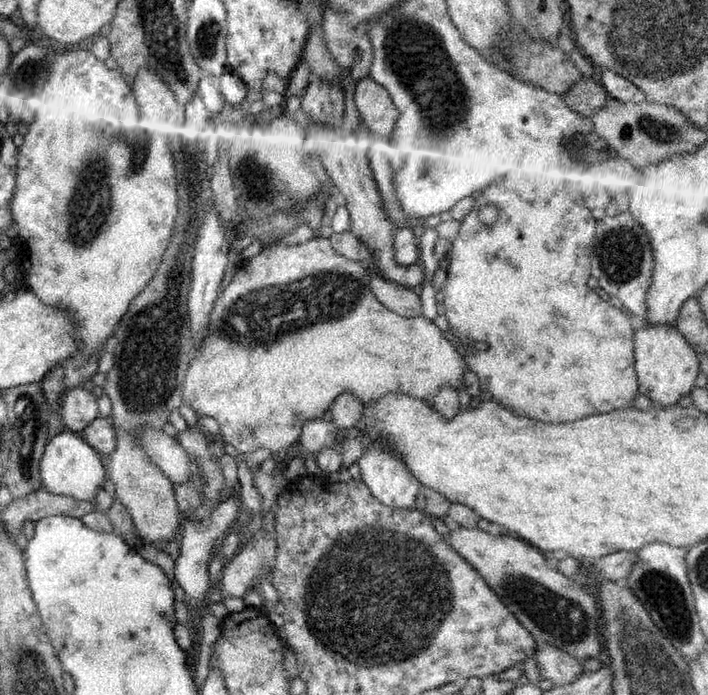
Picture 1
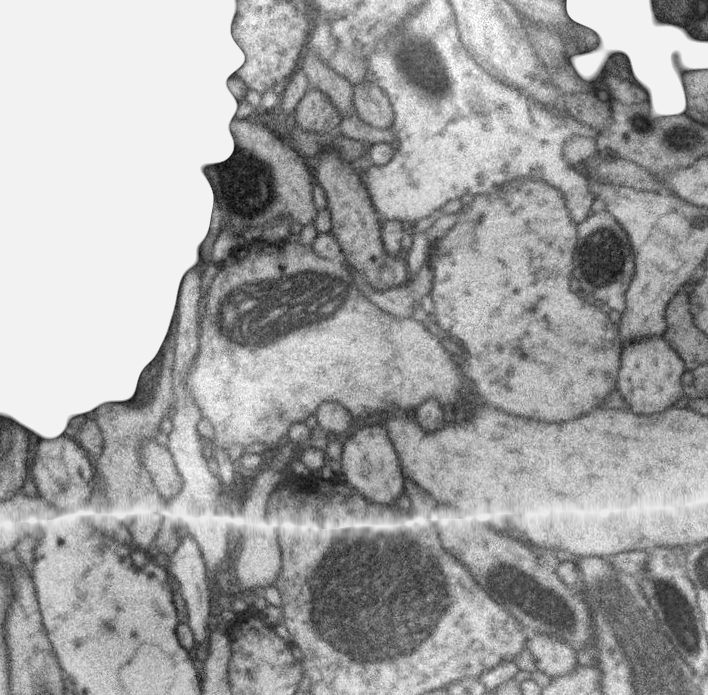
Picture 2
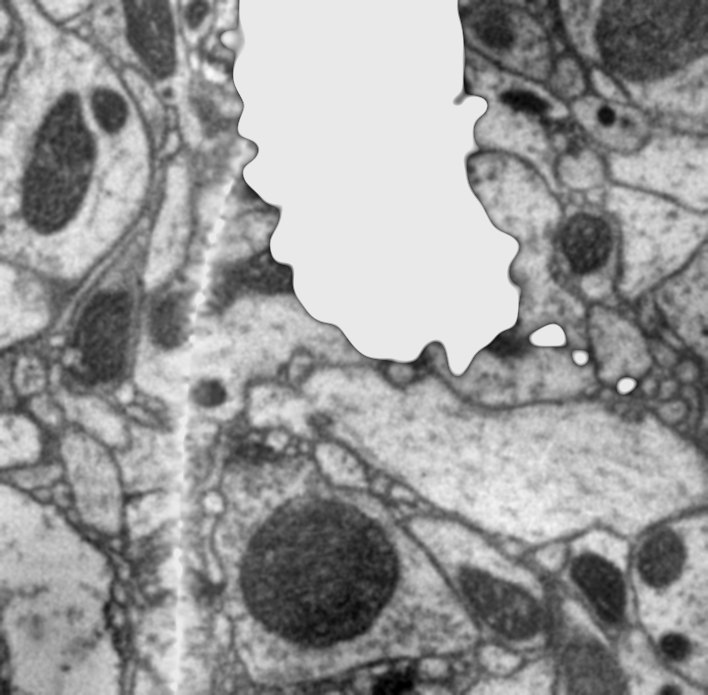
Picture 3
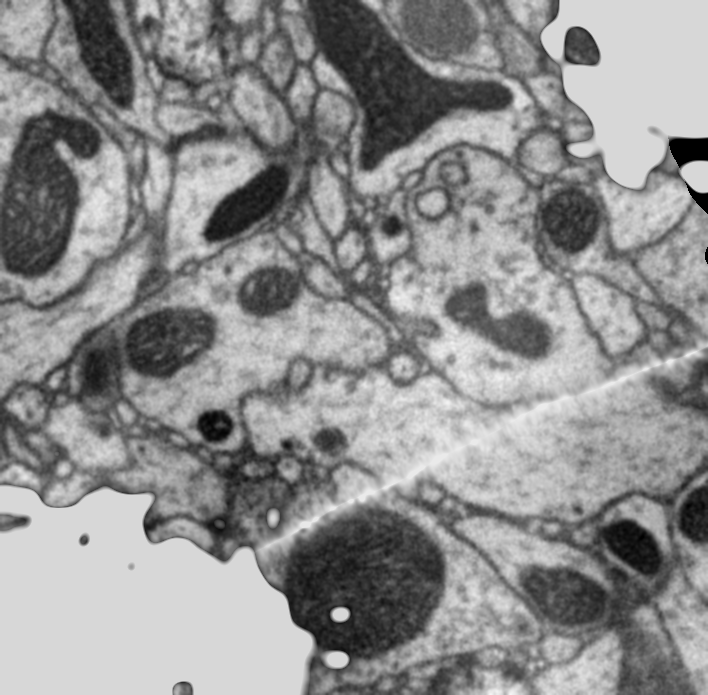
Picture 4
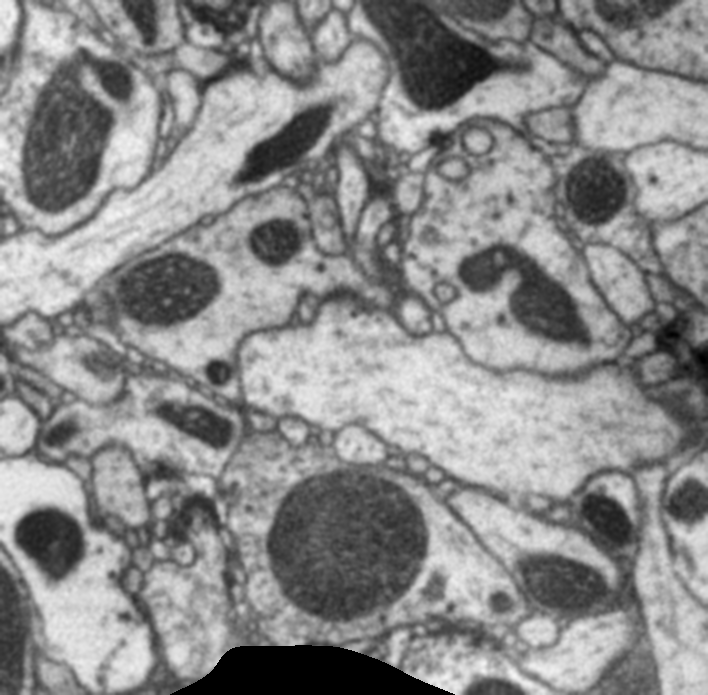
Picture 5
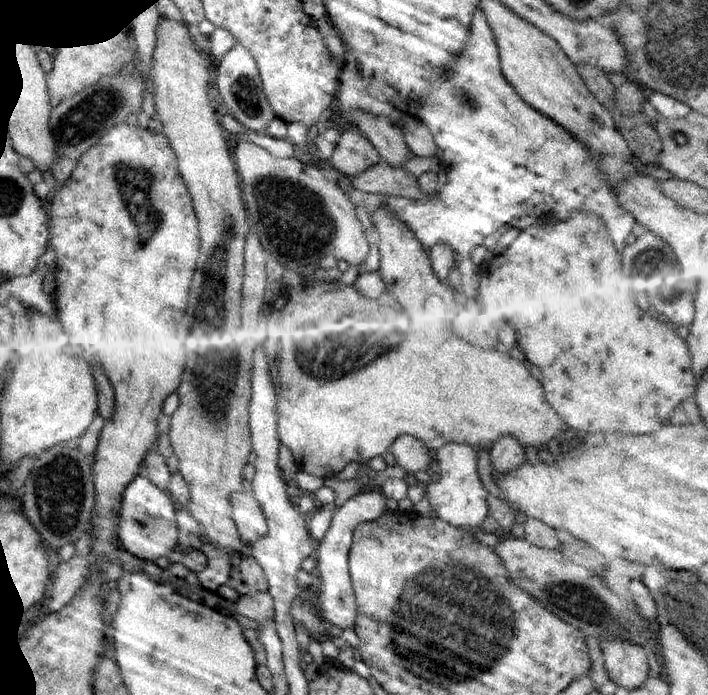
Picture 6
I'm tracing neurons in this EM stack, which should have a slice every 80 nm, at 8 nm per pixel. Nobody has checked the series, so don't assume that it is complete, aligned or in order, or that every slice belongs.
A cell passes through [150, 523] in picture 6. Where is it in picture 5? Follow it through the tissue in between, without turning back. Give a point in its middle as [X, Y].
[9, 428]

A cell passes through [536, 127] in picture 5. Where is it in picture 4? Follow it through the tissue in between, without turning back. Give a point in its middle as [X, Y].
[544, 152]

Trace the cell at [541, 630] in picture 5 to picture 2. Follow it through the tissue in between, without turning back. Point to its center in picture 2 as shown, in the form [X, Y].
[556, 659]

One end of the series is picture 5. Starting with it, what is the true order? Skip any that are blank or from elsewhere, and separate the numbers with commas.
5, 4, 3, 1, 2, 6

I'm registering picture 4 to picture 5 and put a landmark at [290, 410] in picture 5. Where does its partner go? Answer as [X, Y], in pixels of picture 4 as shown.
[285, 457]

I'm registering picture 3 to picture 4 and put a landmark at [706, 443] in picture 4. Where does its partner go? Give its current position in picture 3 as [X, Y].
[678, 483]

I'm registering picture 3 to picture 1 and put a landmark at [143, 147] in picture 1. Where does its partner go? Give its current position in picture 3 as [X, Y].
[109, 127]

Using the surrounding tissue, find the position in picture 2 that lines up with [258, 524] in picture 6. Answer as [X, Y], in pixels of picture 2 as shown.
[174, 486]

